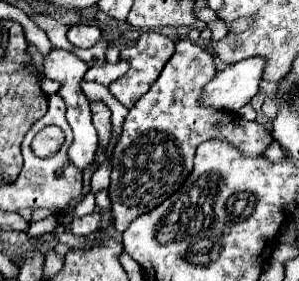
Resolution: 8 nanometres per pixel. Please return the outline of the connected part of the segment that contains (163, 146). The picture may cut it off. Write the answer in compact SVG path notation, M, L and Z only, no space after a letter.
M177 41L175 53L165 63L157 83L135 103L123 123L123 133L111 155L111 213L113 229L123 233L125 227L143 213L149 213L173 195L193 169L195 149L209 139L225 139L245 155L263 155L273 141L267 127L245 121L241 115L215 113L199 105L203 87L215 77L213 55L191 41Z

